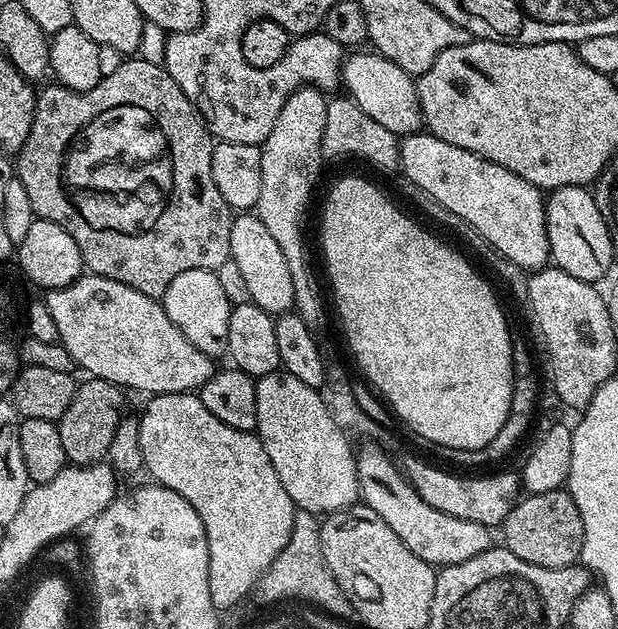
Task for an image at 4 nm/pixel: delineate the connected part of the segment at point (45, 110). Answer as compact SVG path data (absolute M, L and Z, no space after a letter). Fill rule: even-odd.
M137 56L127 57L114 71L103 73L96 88L91 90L73 90L67 86L51 84L43 85L37 91L32 116L32 128L28 132L28 140L18 149L16 155L16 177L28 191L28 201L34 209L35 218L52 220L52 224L60 224L72 240L76 240L76 248L80 248L83 267L91 274L108 277L120 284L128 284L128 288L136 288L136 292L144 292L144 296L161 299L162 293L180 276L180 272L189 270L217 271L220 264L230 261L230 236L234 223L230 205L220 196L220 188L216 188L216 180L212 180L212 152L215 139L201 114L184 96L180 84L172 80L165 65L148 64L148 60Z

